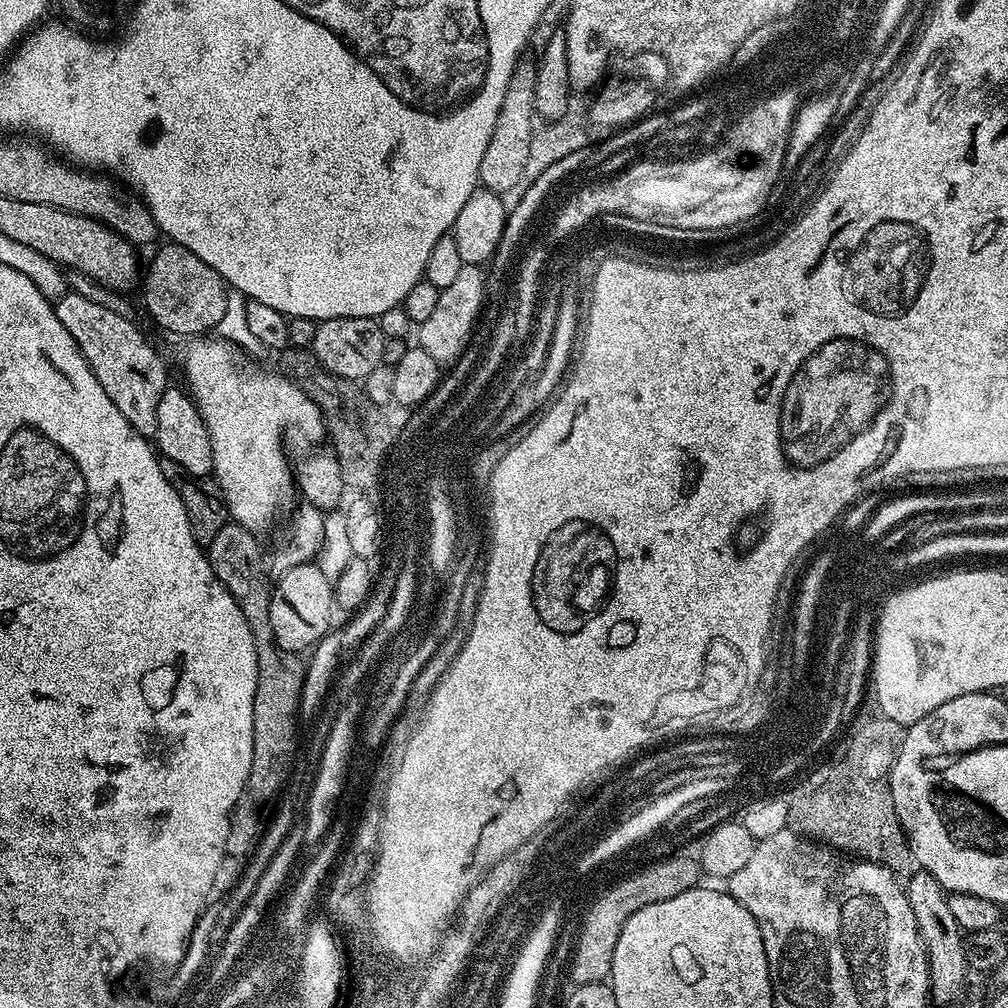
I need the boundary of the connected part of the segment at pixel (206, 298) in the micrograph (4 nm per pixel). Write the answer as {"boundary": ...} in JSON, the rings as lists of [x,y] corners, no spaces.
{"boundary":[[[164,242],[152,261],[147,261],[142,276],[144,304],[148,312],[170,332],[183,338],[208,334],[223,322],[226,313],[227,294],[230,285],[222,279],[218,270],[206,266],[198,254],[183,248],[181,244]]]}

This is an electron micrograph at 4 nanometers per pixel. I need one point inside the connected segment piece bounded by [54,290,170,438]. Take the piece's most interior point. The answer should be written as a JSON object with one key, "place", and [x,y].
{"place":[133,374]}

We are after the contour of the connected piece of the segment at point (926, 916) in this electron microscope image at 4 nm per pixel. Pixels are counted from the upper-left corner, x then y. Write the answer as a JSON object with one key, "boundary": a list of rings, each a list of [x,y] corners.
{"boundary":[[[917,869],[907,877],[905,886],[907,900],[914,913],[916,928],[919,930],[921,944],[928,956],[929,993],[936,1005],[948,1006],[956,1003],[966,990],[966,980],[970,977],[968,959],[965,956],[965,939],[951,913],[949,893],[933,875],[924,869]]]}

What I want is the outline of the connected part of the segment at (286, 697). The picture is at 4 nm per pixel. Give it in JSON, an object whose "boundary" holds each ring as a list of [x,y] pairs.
{"boundary":[[[226,522],[218,530],[214,542],[206,546],[206,555],[214,574],[230,590],[234,602],[246,614],[250,634],[254,634],[254,646],[258,654],[258,682],[254,694],[254,750],[250,762],[250,774],[244,783],[236,807],[228,822],[228,837],[225,853],[239,858],[251,857],[259,846],[260,838],[266,827],[264,807],[272,804],[270,794],[276,792],[277,785],[284,780],[288,768],[289,756],[292,756],[292,711],[296,700],[303,694],[305,665],[296,664],[297,657],[283,652],[276,645],[274,634],[270,630],[270,598],[274,587],[268,581],[268,568],[264,565],[266,548],[260,545],[261,537],[246,530],[246,526],[235,522]]]}

